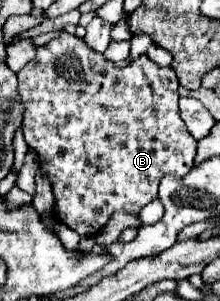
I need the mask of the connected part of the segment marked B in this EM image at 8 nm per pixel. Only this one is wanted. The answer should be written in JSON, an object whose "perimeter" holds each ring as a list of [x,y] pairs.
{"perimeter":[[[61,31],[61,35],[57,39],[51,39],[47,45],[43,47],[37,47],[37,53],[35,57],[17,73],[17,79],[19,79],[19,95],[23,99],[23,105],[25,105],[25,117],[23,117],[23,135],[25,135],[25,141],[27,145],[37,153],[37,159],[39,159],[39,167],[49,175],[49,179],[53,181],[53,195],[55,195],[55,207],[53,207],[53,213],[55,217],[67,225],[69,229],[73,229],[75,233],[79,235],[87,235],[87,237],[93,237],[95,233],[99,233],[109,217],[115,213],[115,211],[127,211],[127,213],[139,213],[149,201],[157,199],[157,187],[159,187],[159,181],[161,177],[165,177],[167,173],[173,173],[173,175],[187,175],[189,169],[193,167],[193,157],[195,157],[195,149],[197,149],[197,141],[193,139],[193,135],[187,131],[181,115],[179,115],[179,107],[177,107],[177,101],[179,101],[179,93],[177,93],[177,77],[175,77],[175,71],[171,71],[171,67],[159,67],[155,65],[153,61],[147,59],[147,55],[141,55],[137,61],[117,69],[115,63],[111,61],[105,61],[101,53],[95,53],[91,51],[83,39],[77,39],[75,35],[69,35],[65,31]]]}

